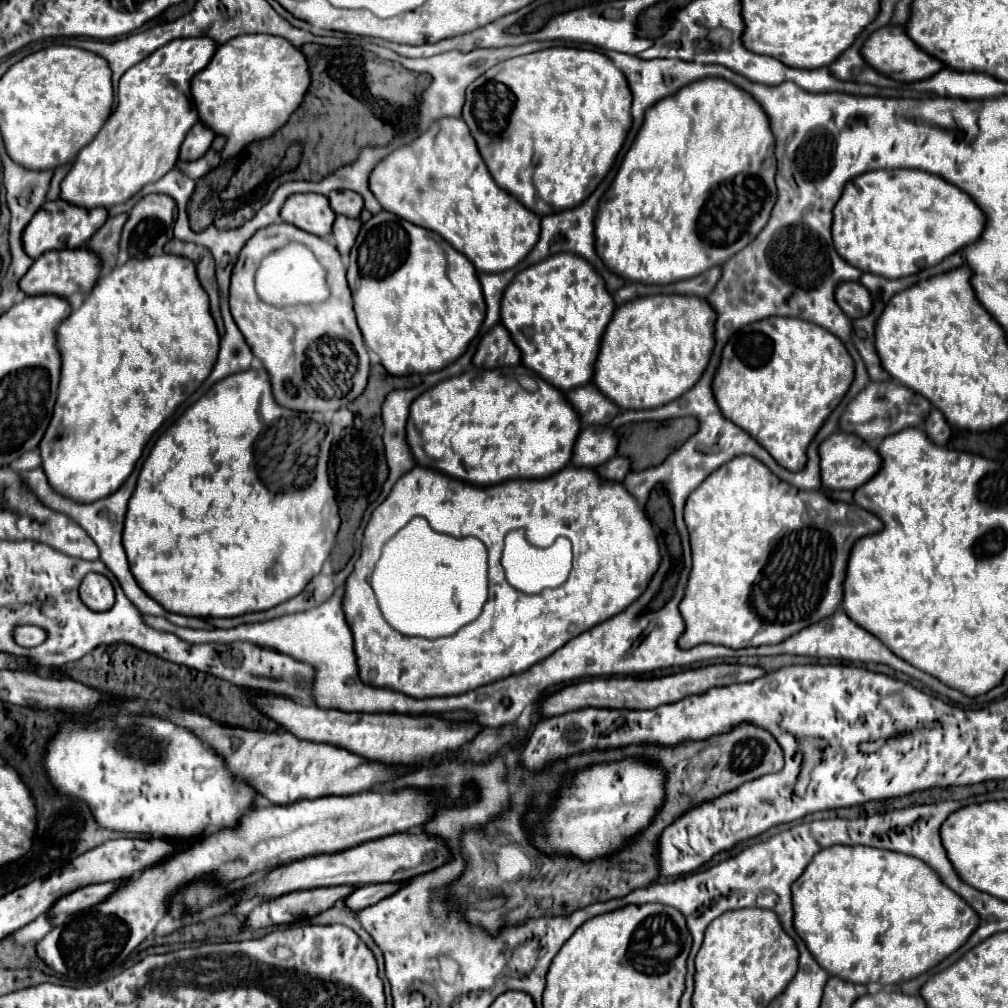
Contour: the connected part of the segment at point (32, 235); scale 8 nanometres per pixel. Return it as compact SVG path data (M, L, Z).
M63 199L47 201L39 213L31 219L27 229L23 231L23 247L29 257L37 259L39 255L53 251L53 249L73 249L73 247L85 247L87 241L95 235L95 231L105 223L107 209L95 207L95 209L83 209L77 205L71 205Z

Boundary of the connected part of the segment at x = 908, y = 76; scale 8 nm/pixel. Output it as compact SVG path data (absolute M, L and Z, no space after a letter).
M887 25L883 29L877 29L863 45L863 57L867 57L867 61L871 61L875 69L879 69L879 73L903 83L927 79L935 75L939 69L943 69L943 63L939 59L925 53L919 45L913 43L913 39L907 35L907 29L903 25Z

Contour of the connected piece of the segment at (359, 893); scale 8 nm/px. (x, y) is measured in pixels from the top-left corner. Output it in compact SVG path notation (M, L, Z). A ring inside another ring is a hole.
M387 883L387 885L363 885L359 887L351 897L347 897L347 907L361 911L365 907L371 907L375 903L379 903L381 899L393 895L397 889L401 887L401 883Z

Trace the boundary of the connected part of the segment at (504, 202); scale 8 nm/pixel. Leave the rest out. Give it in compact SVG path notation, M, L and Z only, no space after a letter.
M447 117L443 121L437 121L431 131L423 133L411 145L395 149L373 169L369 187L385 211L391 211L405 221L439 233L447 243L461 251L479 273L503 273L515 267L539 241L541 217L521 205L513 195L497 187L463 119Z

